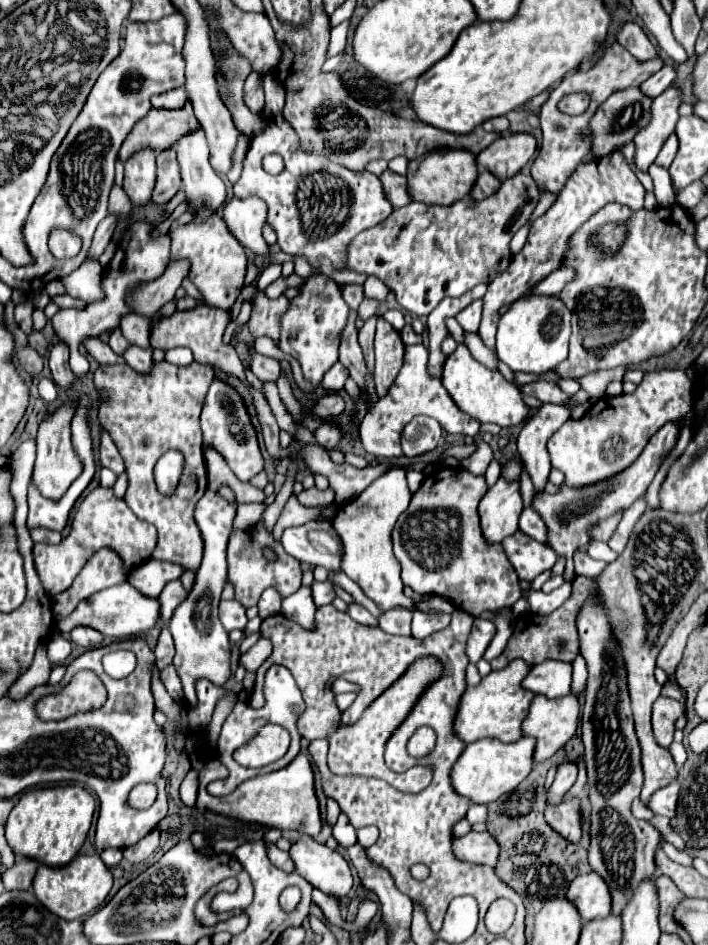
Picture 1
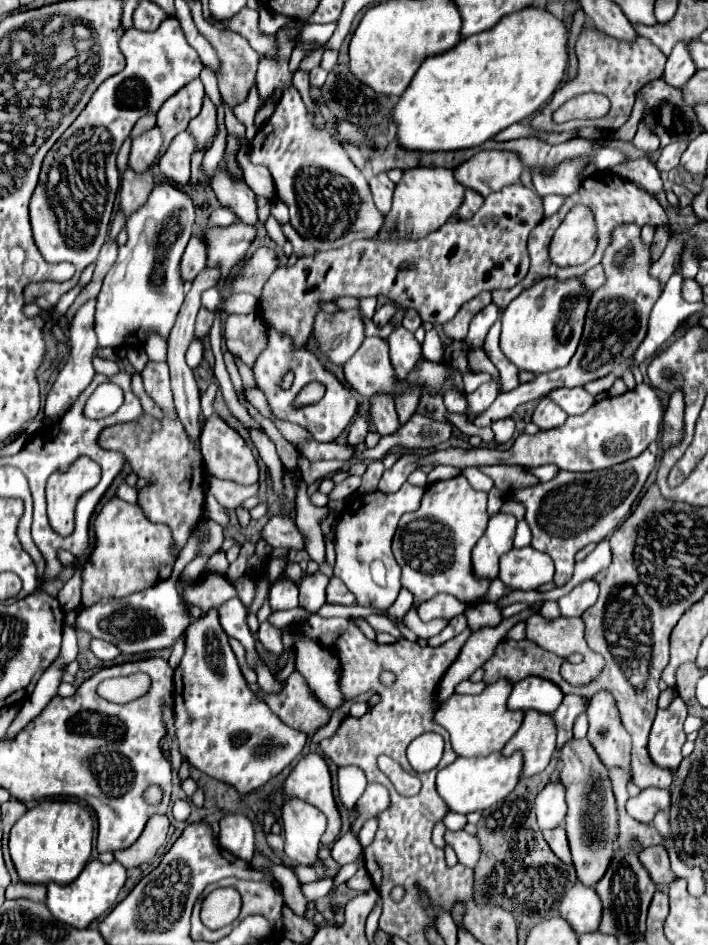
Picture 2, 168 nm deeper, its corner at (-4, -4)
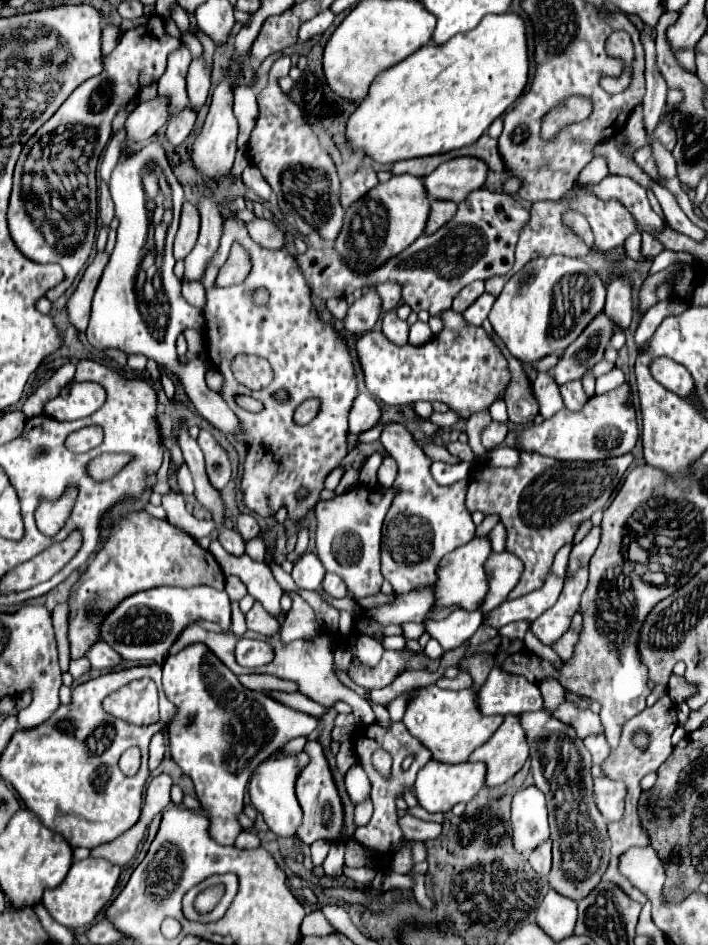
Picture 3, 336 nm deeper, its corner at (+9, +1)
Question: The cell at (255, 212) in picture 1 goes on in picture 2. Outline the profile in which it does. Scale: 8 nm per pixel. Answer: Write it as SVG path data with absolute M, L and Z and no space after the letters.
M228 133L228 137L226 137L226 151L224 151L226 169L216 167L216 171L208 179L208 185L216 193L218 201L224 207L230 207L240 217L240 221L256 225L258 213L256 213L254 191L250 191L250 187L242 179L240 165L236 161L238 149L240 149L240 139L236 135Z

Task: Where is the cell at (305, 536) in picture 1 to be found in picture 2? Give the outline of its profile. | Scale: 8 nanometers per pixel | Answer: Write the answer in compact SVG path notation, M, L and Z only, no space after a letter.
M276 515L268 519L268 523L260 531L260 539L270 547L288 547L288 549L304 549L304 539L296 529L296 523L288 515Z

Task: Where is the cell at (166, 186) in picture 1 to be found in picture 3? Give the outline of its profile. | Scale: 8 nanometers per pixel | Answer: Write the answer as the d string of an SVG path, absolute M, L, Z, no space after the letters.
M187 106L185 110L181 110L179 114L175 114L171 118L171 122L167 124L167 130L165 130L165 138L171 146L177 146L181 144L193 130L193 124L195 124L195 118L197 114Z

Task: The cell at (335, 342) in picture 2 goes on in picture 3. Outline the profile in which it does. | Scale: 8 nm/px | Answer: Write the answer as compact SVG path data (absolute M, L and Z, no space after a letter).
M369 290L355 300L343 318L343 332L347 336L369 332L379 318L379 300L381 298L375 290Z

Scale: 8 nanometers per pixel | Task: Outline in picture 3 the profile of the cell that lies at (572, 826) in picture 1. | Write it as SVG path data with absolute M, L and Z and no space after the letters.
M547 840L547 842L543 842L543 846L531 850L529 862L541 876L547 876L551 870L551 840Z

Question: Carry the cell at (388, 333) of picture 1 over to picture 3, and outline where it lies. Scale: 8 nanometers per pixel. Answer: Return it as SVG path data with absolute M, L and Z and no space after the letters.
M391 310L391 312L387 312L385 316L383 316L383 322L381 322L383 326L383 334L393 342L393 344L397 344L397 346L405 346L407 344L407 334L409 334L409 326L407 326L407 322L405 320L399 320L397 318L397 314L395 314L395 310Z

